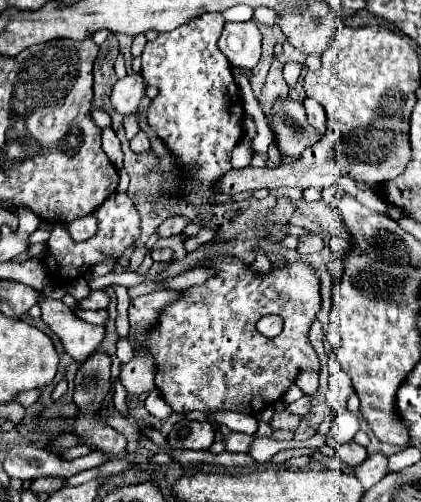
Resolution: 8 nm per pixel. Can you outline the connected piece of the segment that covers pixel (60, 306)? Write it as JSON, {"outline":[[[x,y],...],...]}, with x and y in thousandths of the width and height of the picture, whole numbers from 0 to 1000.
{"outline":[[[93,582],[88,602],[97,610],[97,633],[145,673],[159,705],[169,705],[178,721],[197,721],[240,685],[249,669],[245,649],[188,637],[164,610],[145,598],[107,590],[102,582]]]}

